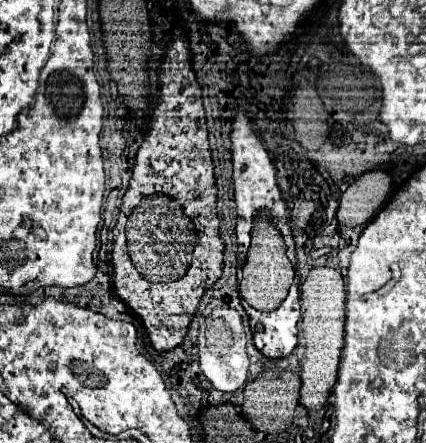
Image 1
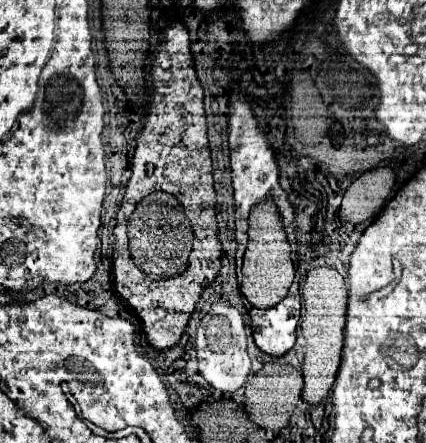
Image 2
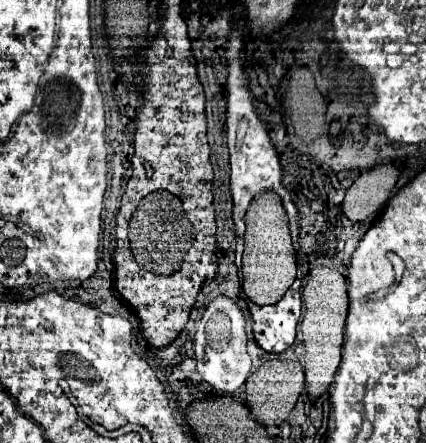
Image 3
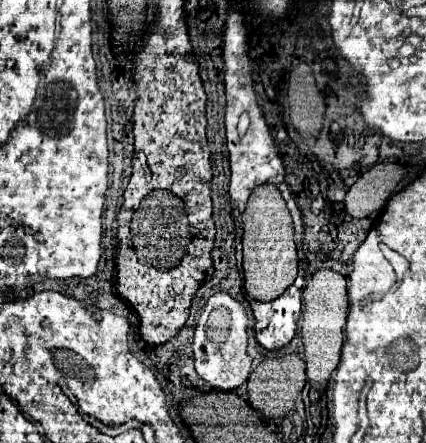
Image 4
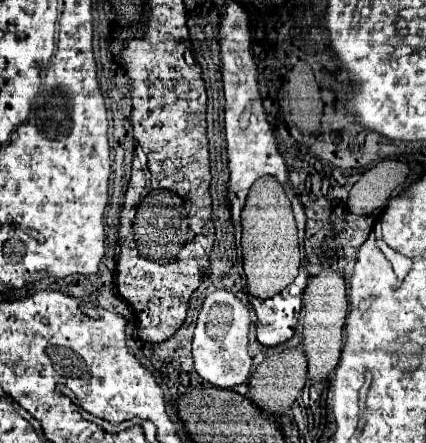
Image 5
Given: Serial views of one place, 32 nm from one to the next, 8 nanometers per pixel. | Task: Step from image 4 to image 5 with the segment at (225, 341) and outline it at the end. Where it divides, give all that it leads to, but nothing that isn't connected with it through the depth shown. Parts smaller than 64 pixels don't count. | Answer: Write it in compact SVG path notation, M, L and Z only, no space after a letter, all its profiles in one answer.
M216 290L206 296L192 340L192 356L196 372L218 388L234 388L248 380L252 358L248 356L248 328L250 316L248 308L230 292L230 290Z

